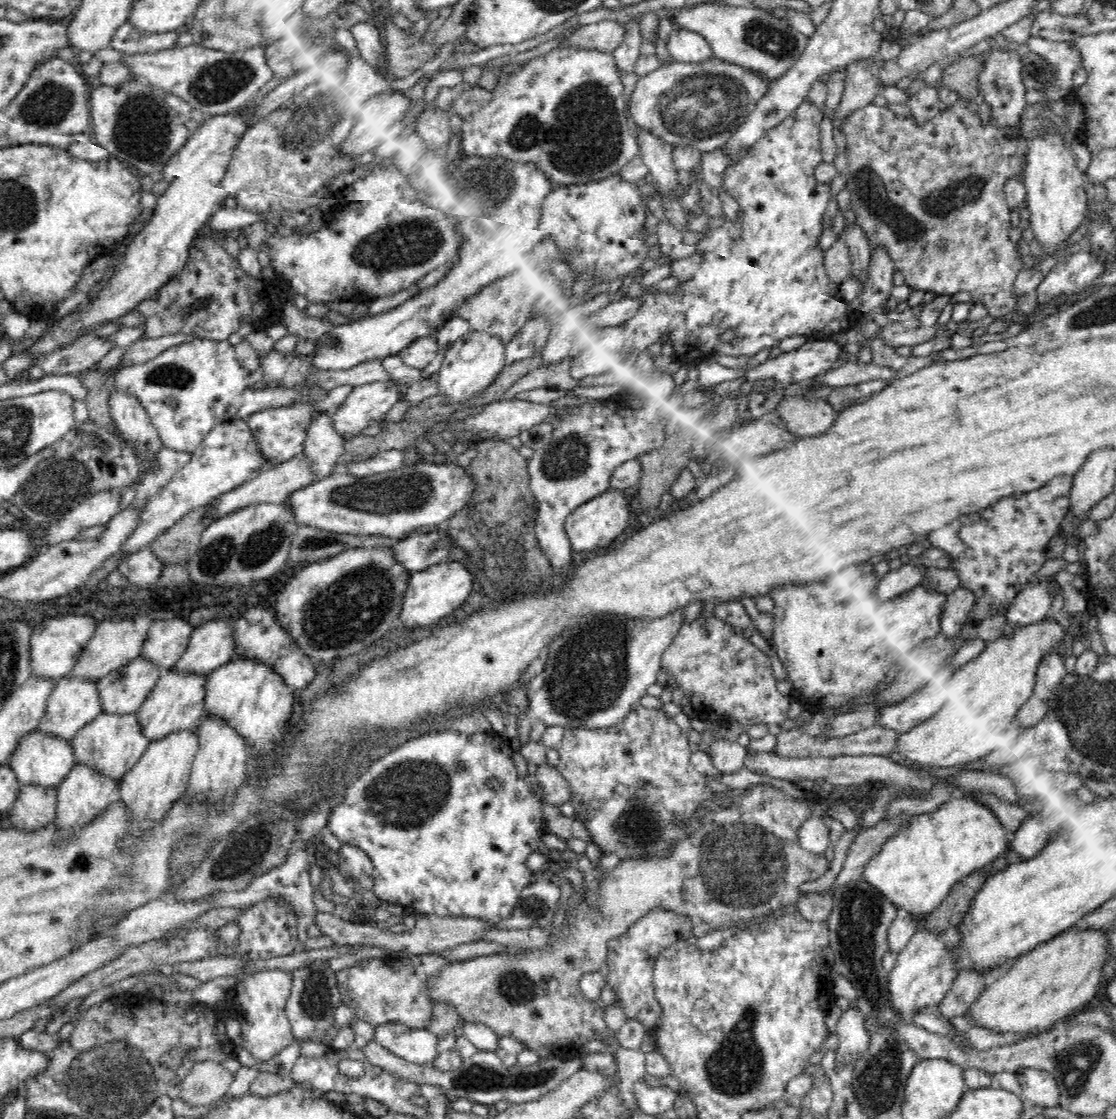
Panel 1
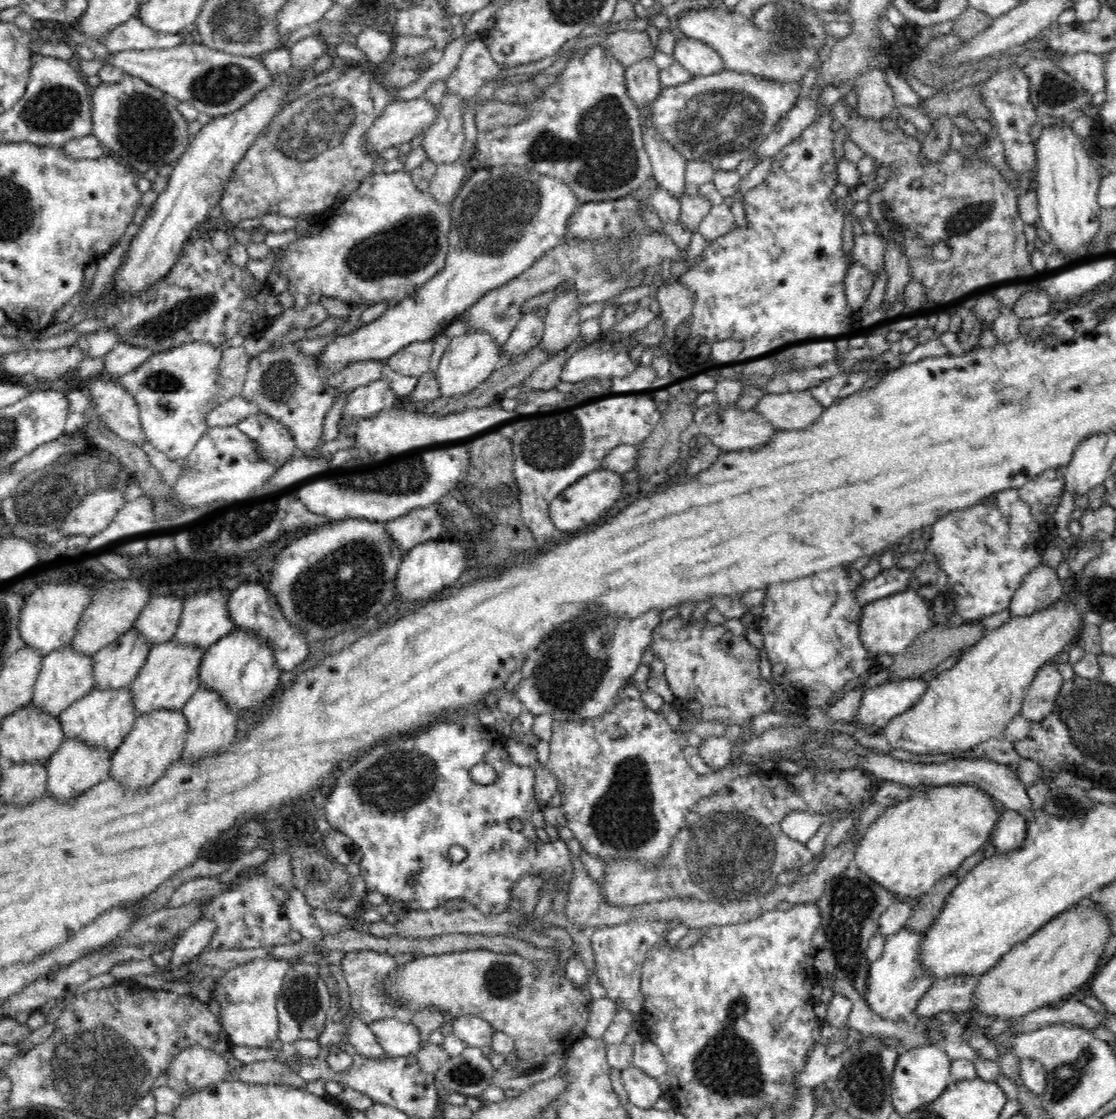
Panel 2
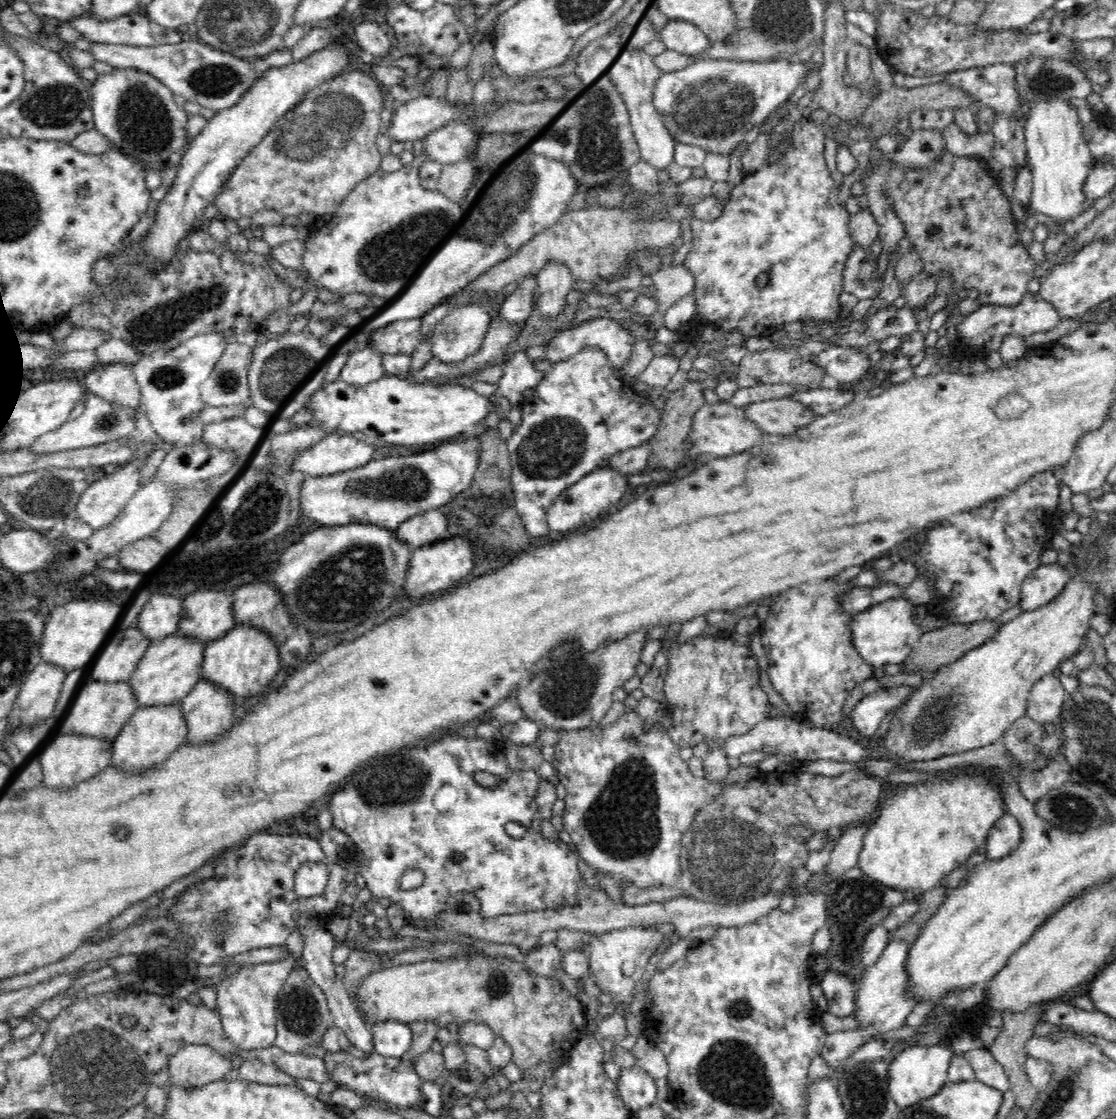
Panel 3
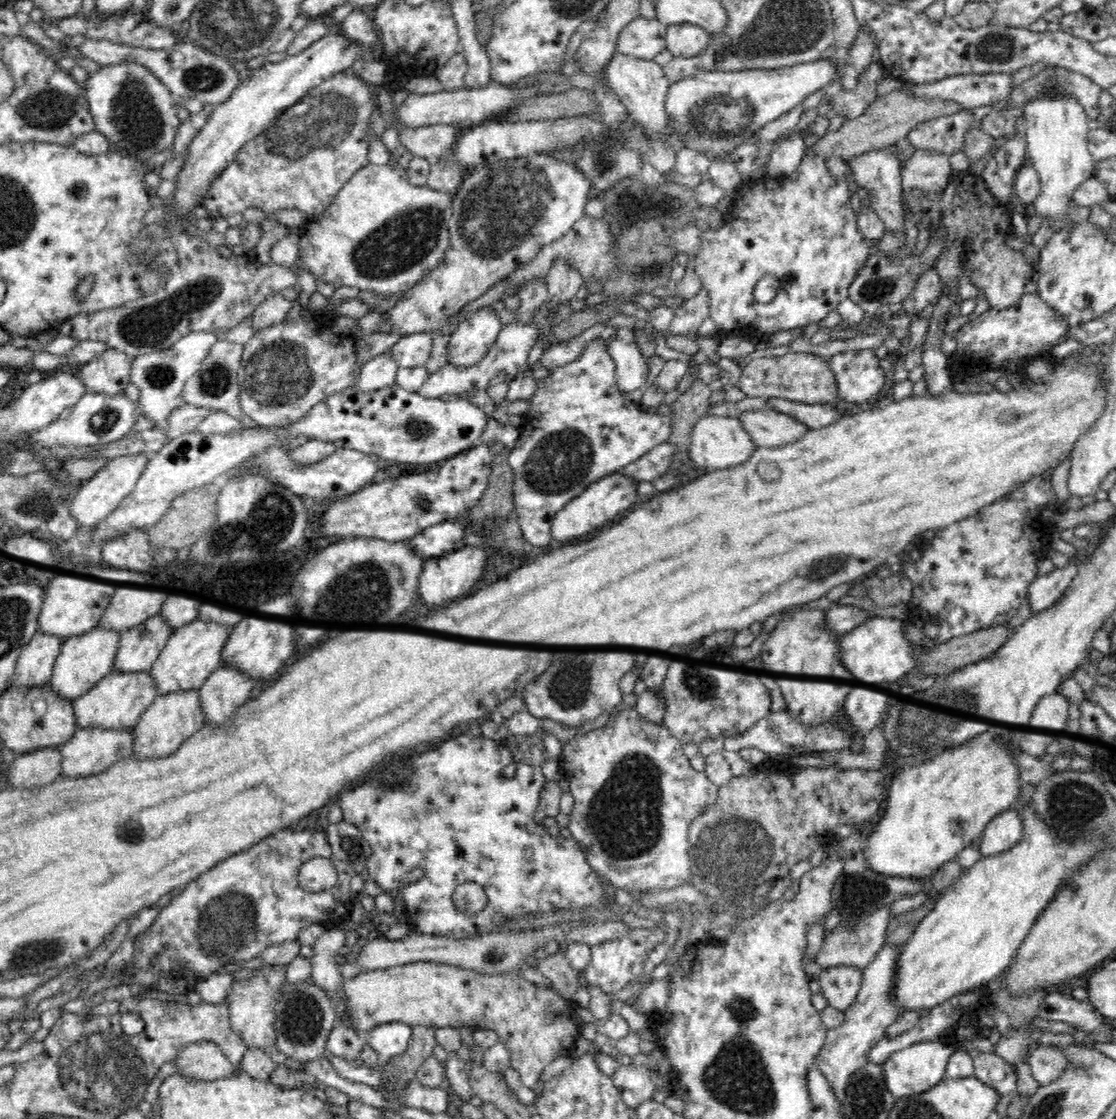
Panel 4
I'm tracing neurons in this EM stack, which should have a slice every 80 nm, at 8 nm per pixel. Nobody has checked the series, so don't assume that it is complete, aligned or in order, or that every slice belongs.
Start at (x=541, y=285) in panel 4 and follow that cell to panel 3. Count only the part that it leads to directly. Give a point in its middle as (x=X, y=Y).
(x=521, y=304)

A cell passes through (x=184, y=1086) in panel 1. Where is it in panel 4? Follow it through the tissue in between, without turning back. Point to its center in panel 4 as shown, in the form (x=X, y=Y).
(x=203, y=1062)

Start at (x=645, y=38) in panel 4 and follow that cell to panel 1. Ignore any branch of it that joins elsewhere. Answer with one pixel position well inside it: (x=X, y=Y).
(x=604, y=36)

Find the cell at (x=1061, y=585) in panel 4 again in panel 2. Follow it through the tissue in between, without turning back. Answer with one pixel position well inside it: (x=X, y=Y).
(x=1041, y=588)

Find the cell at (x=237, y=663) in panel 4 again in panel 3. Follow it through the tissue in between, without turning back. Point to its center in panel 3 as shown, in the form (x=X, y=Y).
(x=247, y=660)

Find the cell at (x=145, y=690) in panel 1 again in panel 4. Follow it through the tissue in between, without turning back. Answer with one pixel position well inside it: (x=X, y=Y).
(x=138, y=649)

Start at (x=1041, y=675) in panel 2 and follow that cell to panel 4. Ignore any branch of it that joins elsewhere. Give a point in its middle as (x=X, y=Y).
(x=1050, y=718)

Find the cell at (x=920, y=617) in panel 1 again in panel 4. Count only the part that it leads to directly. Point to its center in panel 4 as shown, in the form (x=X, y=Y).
(x=877, y=652)

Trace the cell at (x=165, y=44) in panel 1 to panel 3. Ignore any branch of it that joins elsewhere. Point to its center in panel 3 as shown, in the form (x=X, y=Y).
(x=130, y=29)

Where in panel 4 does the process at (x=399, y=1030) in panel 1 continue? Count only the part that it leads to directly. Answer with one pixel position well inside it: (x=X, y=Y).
(x=389, y=1040)

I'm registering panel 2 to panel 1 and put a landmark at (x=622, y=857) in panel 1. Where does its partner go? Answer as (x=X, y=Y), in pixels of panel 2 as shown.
(x=609, y=846)

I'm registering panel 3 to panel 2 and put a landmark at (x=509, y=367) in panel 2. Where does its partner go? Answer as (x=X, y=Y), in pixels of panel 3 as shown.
(x=497, y=348)

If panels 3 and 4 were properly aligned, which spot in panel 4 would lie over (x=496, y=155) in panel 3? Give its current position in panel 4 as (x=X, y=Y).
(x=486, y=150)

